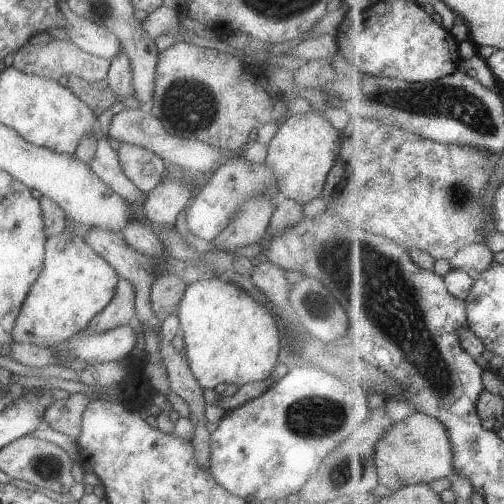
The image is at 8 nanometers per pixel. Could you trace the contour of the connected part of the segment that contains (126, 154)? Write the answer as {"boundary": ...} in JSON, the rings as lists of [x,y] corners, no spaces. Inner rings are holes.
{"boundary":[[[121,143],[116,151],[123,174],[145,194],[161,182],[167,163],[146,148]]]}

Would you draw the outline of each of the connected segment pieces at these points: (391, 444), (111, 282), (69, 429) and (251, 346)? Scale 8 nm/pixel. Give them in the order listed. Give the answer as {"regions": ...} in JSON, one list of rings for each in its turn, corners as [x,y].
{"regions":[[[[415,413],[401,421],[379,438],[375,464],[379,472],[379,487],[386,493],[398,491],[400,488],[433,482],[439,478],[450,478],[455,472],[454,451],[445,424],[441,420]]],[[[70,231],[47,237],[43,268],[33,281],[11,329],[11,338],[18,343],[53,348],[87,327],[88,322],[115,296],[117,272],[83,239]]],[[[81,393],[46,405],[44,421],[49,428],[61,432],[76,442],[80,434],[82,412],[90,400]]],[[[214,273],[185,285],[184,293],[178,302],[177,318],[179,333],[183,336],[184,356],[189,370],[195,376],[202,390],[213,390],[217,384],[242,384],[265,380],[278,363],[280,333],[275,317],[263,304],[255,302],[237,284],[231,284]]]]}

